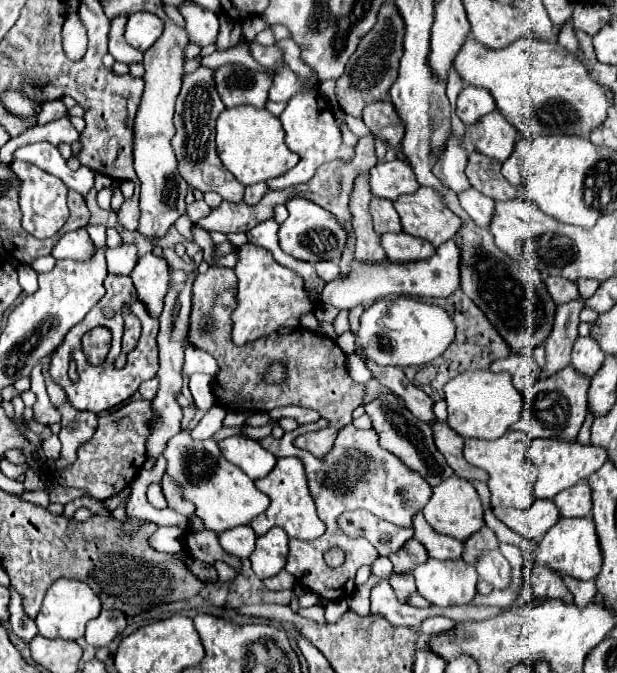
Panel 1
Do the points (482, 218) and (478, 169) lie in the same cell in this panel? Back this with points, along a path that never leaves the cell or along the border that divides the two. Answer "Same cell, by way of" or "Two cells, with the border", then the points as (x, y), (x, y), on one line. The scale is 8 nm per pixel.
Two cells, with the border (471, 187), (475, 188), (475, 190), (478, 190), (479, 192), (482, 192), (484, 195), (490, 196), (494, 201), (496, 201)

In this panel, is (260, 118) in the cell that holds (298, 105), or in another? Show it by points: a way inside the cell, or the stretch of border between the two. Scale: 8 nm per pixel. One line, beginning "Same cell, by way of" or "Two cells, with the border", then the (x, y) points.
Two cells, with the border (266, 182), (271, 178), (282, 176), (299, 163), (299, 155), (295, 154), (285, 142), (285, 131), (279, 117)

